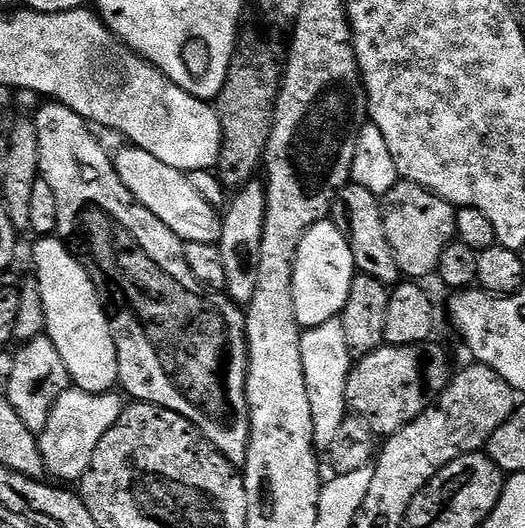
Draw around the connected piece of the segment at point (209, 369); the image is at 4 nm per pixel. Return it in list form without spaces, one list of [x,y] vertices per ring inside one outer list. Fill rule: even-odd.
[[[49,100],[41,104],[34,113],[36,130],[38,131],[38,159],[40,160],[40,177],[50,183],[50,188],[54,191],[58,202],[58,227],[55,236],[59,237],[68,250],[79,259],[90,279],[94,279],[94,287],[102,299],[108,316],[112,322],[112,334],[114,335],[114,347],[118,347],[118,382],[119,388],[125,394],[129,393],[133,402],[145,401],[158,407],[166,407],[170,411],[178,411],[182,419],[190,419],[194,427],[198,427],[200,434],[214,446],[230,463],[237,467],[242,467],[246,463],[246,451],[250,447],[250,415],[248,414],[248,404],[246,403],[246,375],[248,374],[248,344],[246,343],[246,331],[244,330],[245,310],[241,306],[233,303],[227,296],[216,291],[205,291],[194,279],[190,267],[186,267],[184,258],[185,242],[180,240],[154,211],[142,207],[134,199],[132,192],[122,183],[122,179],[116,170],[116,163],[113,154],[104,150],[104,145],[95,137],[93,126],[84,120],[82,115],[70,111],[70,107],[60,105],[58,102]]]

